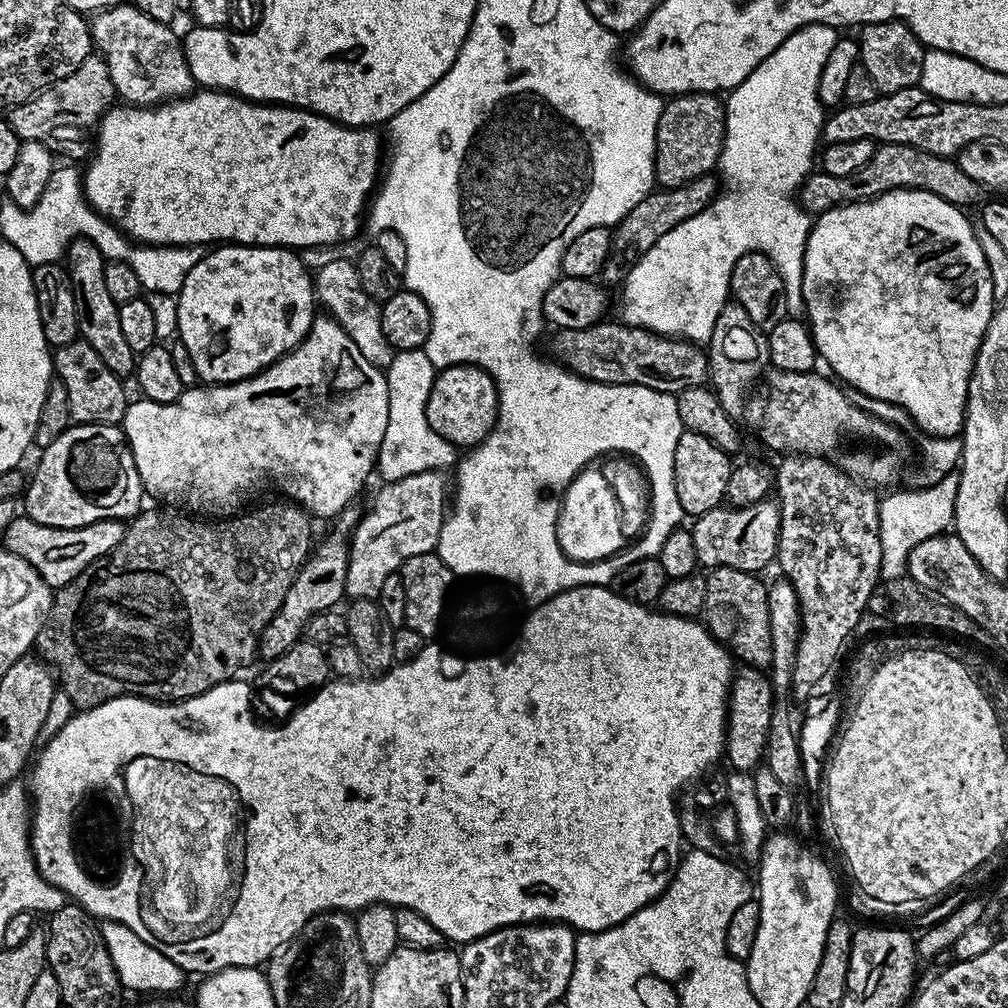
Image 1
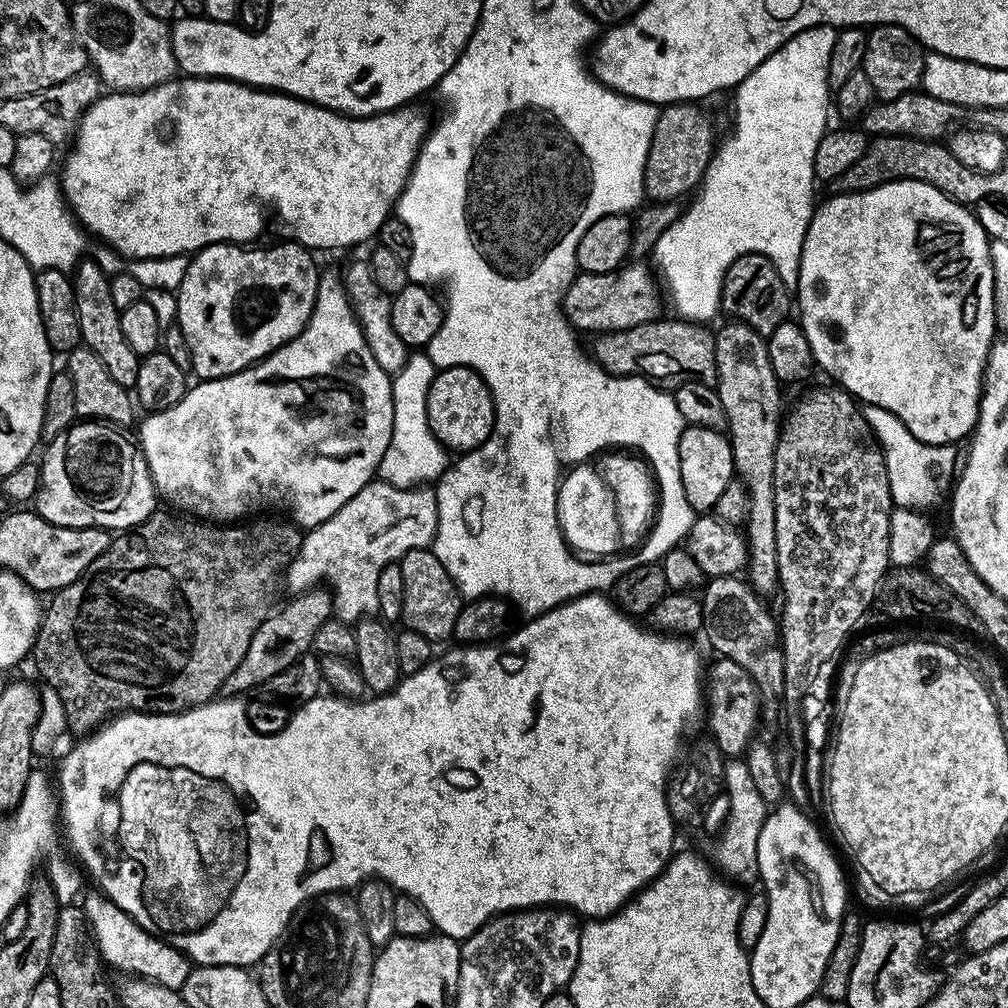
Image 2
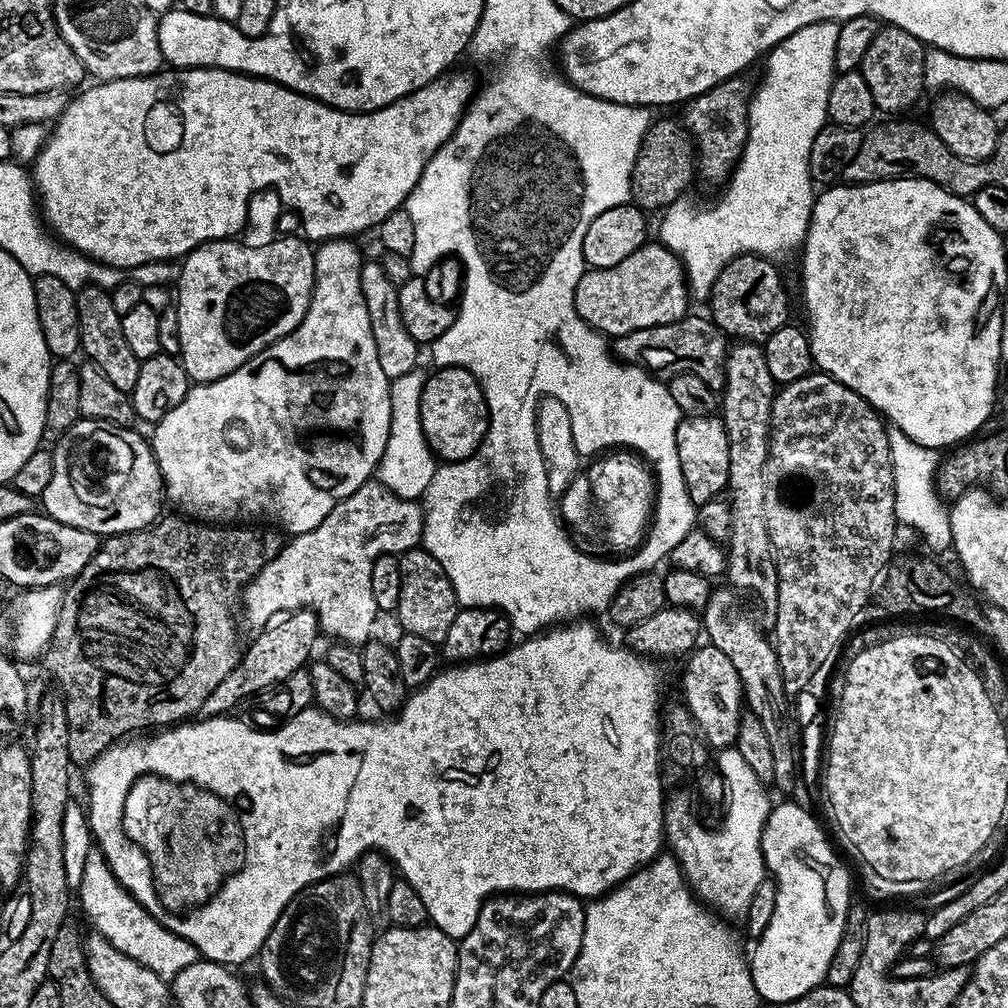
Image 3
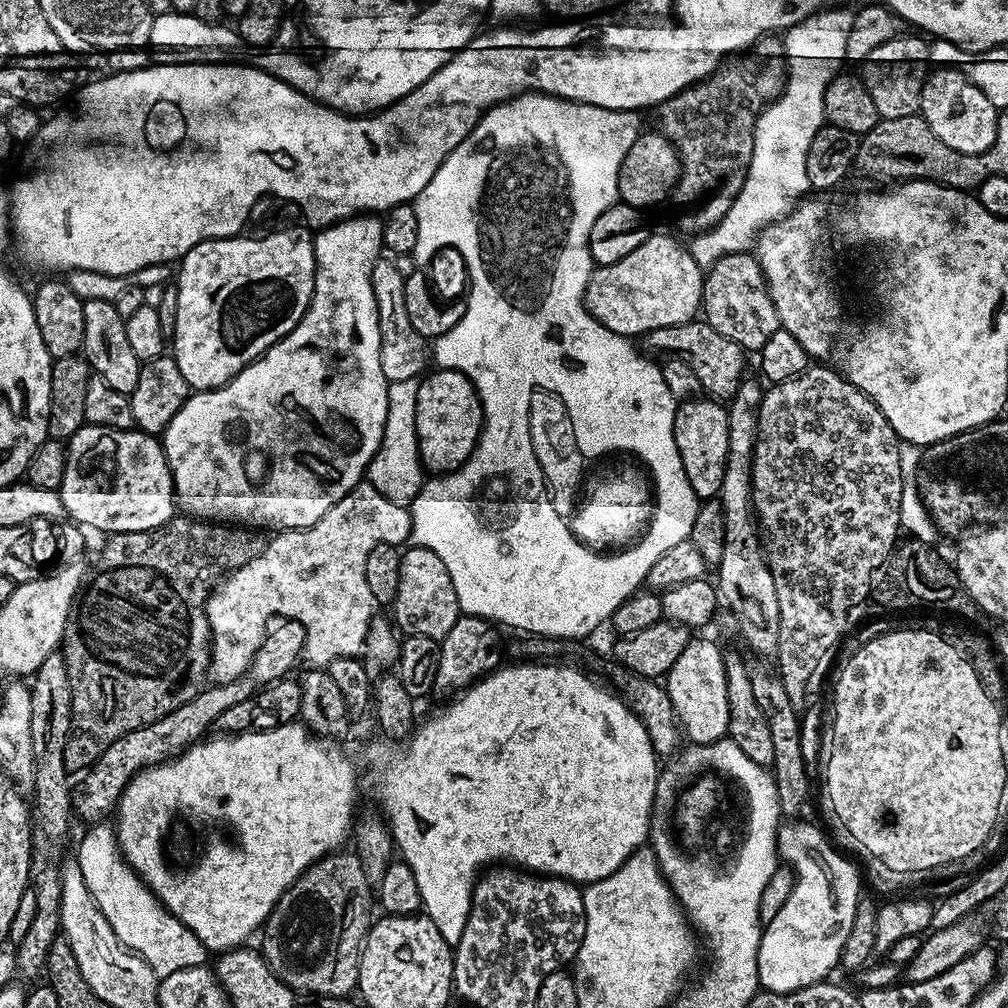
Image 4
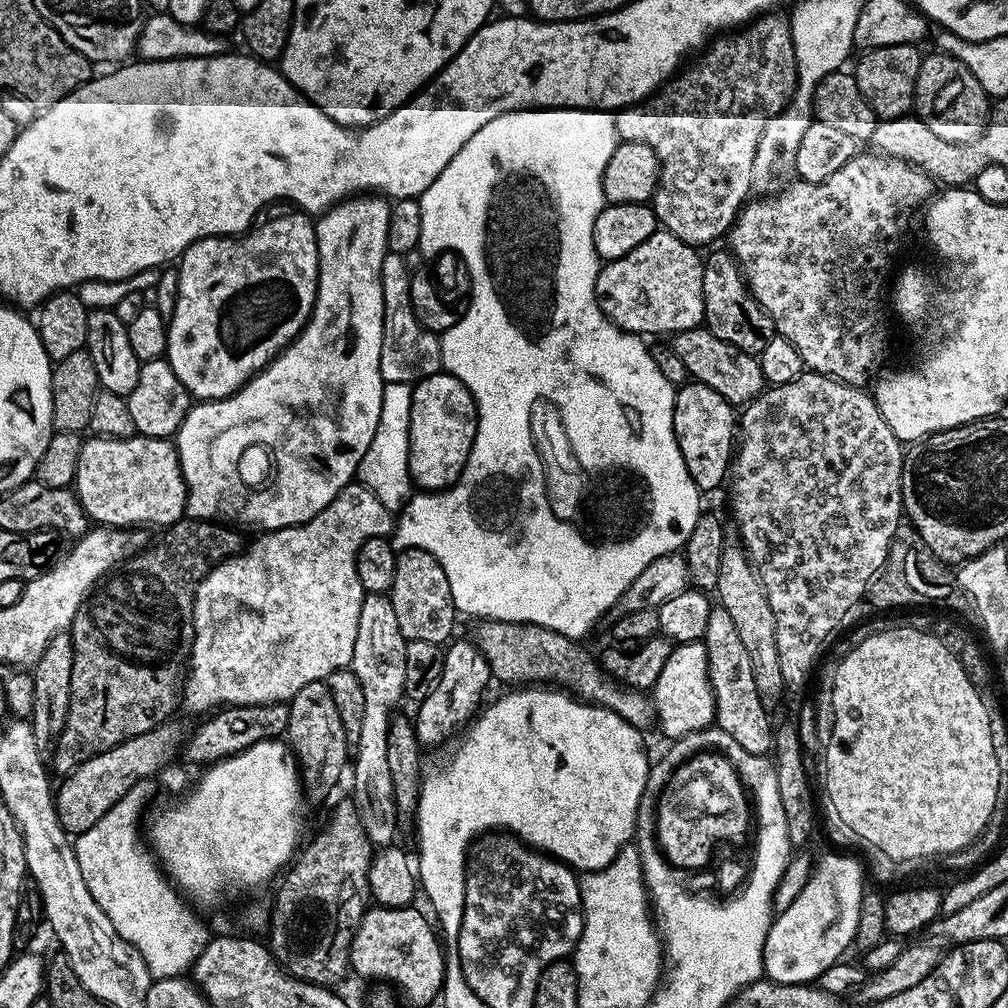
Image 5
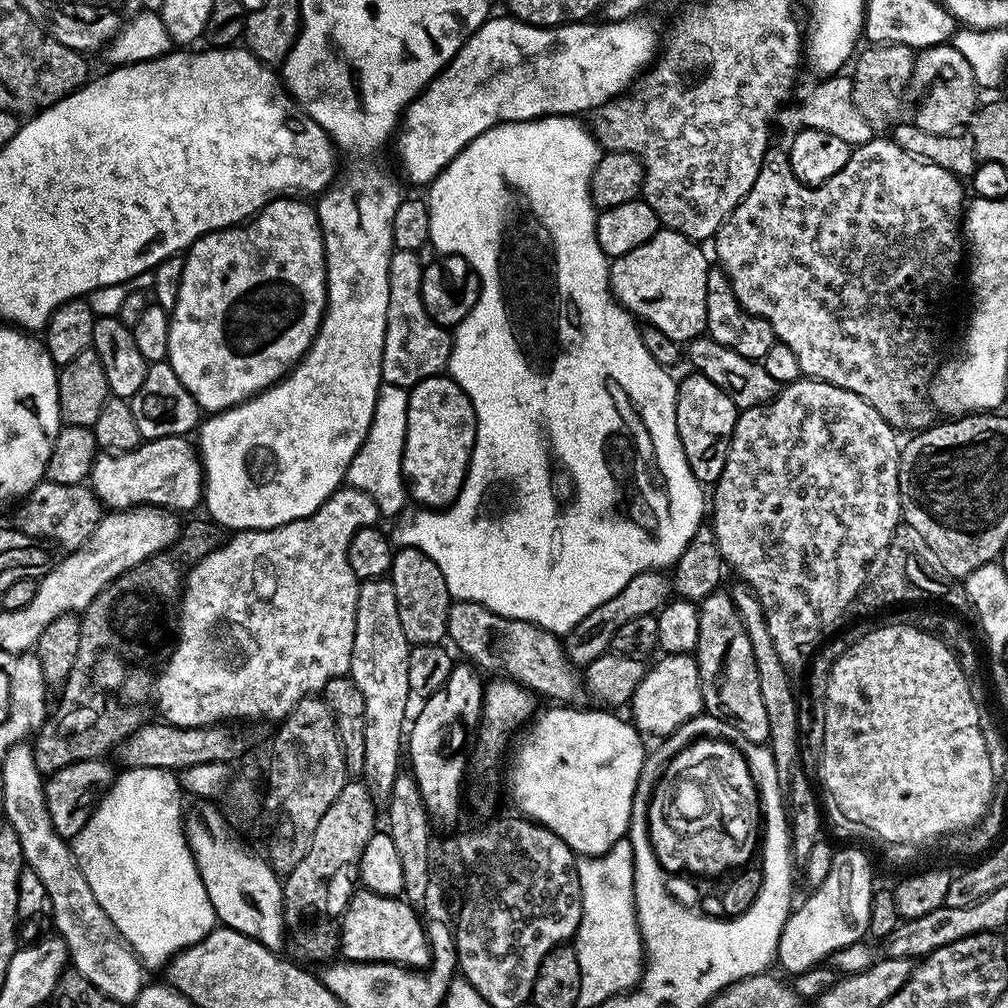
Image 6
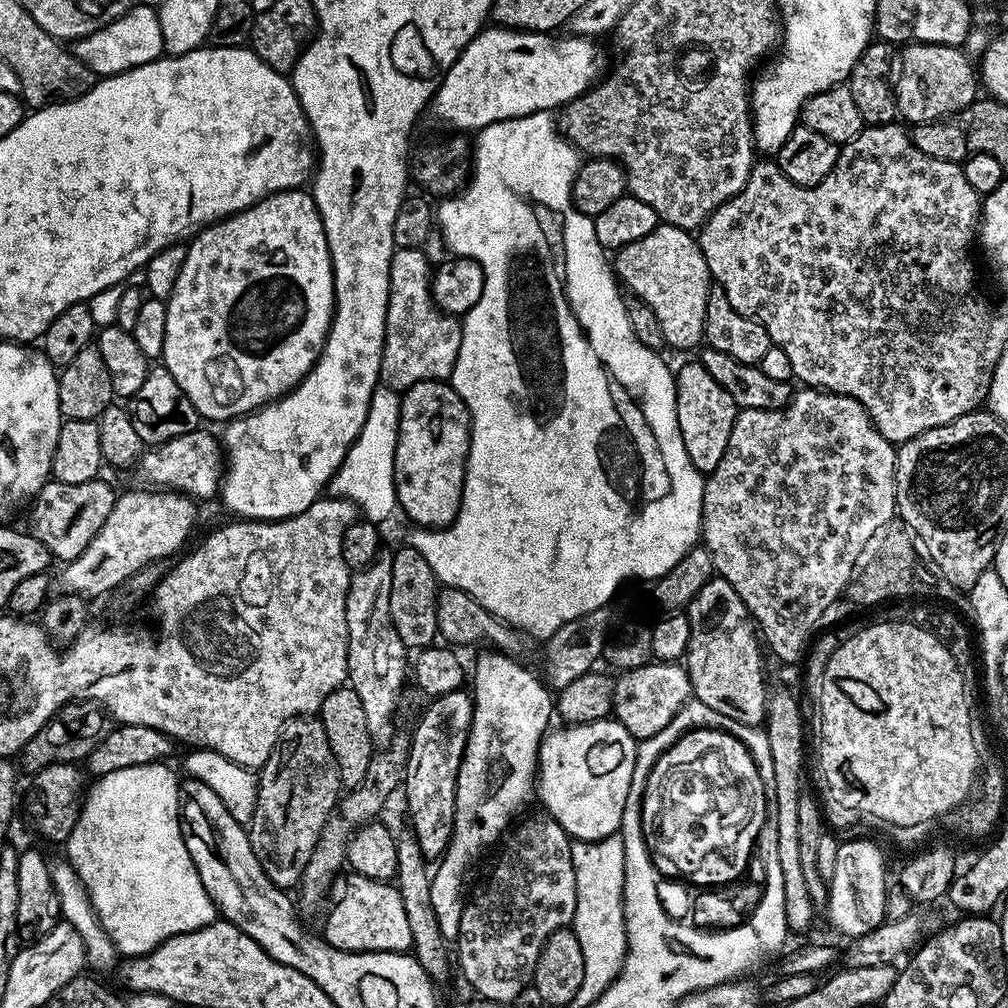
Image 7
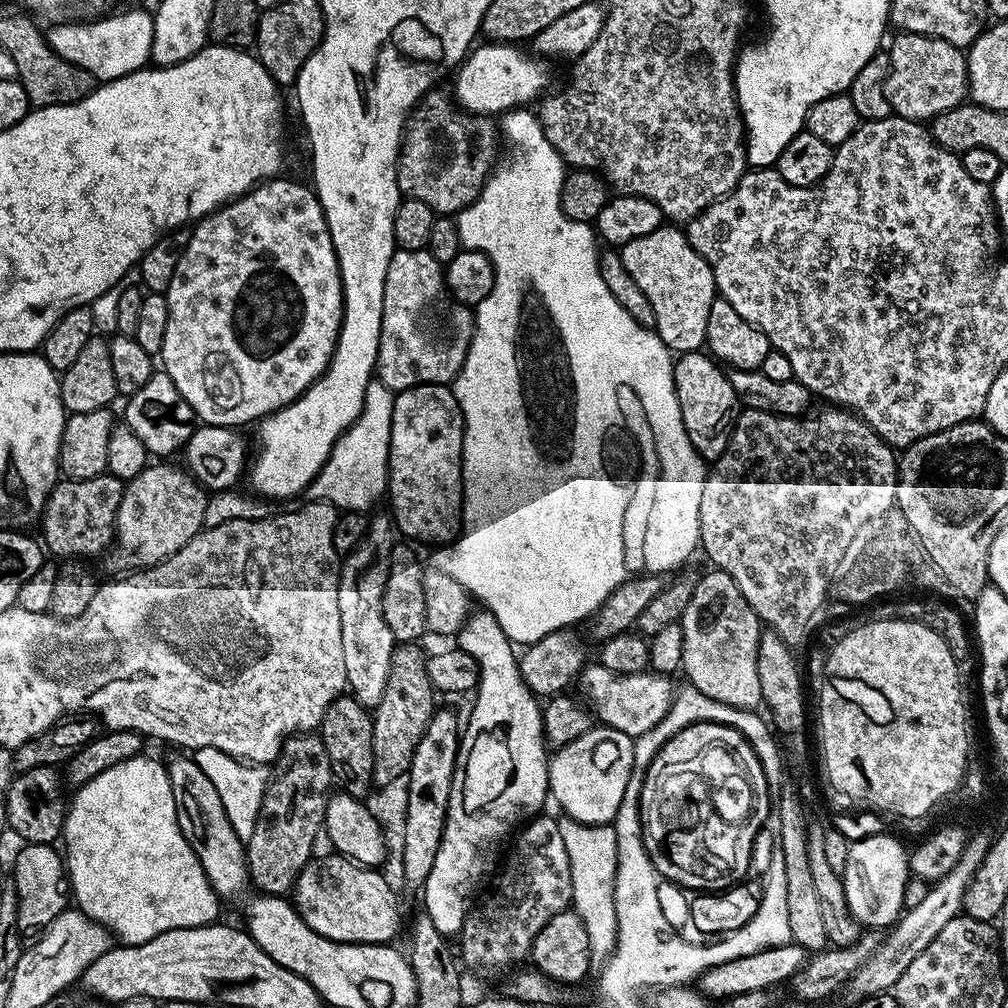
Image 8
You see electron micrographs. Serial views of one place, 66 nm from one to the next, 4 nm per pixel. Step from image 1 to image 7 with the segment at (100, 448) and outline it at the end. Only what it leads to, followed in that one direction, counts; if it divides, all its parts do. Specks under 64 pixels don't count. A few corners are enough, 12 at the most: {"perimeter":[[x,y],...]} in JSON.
{"perimeter":[[205,430],[149,447],[145,485],[197,501],[219,493],[221,441]]}

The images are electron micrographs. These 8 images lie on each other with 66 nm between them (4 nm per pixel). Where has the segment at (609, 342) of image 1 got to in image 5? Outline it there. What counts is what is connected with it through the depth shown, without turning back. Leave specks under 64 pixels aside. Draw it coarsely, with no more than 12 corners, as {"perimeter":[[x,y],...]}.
{"perimeter":[[706,327],[670,347],[695,383],[747,406],[766,387],[759,359]]}

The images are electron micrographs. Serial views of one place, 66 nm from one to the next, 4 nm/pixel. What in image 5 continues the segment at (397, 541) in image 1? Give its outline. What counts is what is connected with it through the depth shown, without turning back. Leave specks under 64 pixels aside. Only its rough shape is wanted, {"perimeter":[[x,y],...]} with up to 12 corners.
{"perimeter":[[353,482],[196,586],[182,706],[291,701],[349,667],[364,540]]}

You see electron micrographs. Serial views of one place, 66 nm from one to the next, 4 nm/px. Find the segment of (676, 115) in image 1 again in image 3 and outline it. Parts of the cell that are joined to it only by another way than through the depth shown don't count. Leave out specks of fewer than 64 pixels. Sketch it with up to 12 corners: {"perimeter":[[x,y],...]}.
{"perimeter":[[679,119],[648,125],[632,171],[631,203],[663,210],[697,167]]}

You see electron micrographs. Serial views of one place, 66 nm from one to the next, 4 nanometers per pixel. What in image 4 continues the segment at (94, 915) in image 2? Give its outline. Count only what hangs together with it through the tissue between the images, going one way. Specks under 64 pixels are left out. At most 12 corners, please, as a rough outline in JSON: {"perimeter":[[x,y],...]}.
{"perimeter":[[97,822],[74,858],[110,930],[157,977],[203,965]]}

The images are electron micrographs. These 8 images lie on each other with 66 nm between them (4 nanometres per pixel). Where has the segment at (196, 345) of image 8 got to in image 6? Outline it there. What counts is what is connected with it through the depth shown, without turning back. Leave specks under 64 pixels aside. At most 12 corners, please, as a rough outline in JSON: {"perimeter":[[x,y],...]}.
{"perimeter":[[315,207],[187,249],[167,364],[205,413],[283,380],[328,300]]}

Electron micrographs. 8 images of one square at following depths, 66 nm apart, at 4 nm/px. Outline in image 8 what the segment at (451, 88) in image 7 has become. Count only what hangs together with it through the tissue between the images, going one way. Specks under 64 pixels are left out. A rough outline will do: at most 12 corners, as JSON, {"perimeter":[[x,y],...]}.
{"perimeter":[[484,42],[455,73],[454,99],[478,116],[531,105],[543,59]]}

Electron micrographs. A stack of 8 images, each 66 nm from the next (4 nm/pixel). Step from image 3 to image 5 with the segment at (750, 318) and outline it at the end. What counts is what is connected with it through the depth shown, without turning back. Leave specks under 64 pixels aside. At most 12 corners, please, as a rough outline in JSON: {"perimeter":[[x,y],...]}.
{"perimeter":[[731,251],[703,261],[703,327],[759,357],[777,336]]}

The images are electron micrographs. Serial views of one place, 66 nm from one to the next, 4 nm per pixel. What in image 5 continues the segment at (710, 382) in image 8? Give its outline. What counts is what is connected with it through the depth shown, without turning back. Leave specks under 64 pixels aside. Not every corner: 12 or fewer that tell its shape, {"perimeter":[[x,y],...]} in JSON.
{"perimeter":[[675,389],[674,438],[701,493],[730,476],[738,416],[718,390]]}

